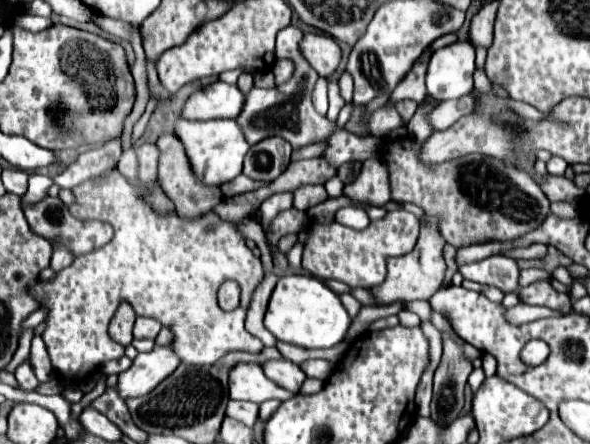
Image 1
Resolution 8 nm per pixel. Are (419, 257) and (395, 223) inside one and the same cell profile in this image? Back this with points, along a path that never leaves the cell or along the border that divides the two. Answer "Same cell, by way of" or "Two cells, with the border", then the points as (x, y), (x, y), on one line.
Two cells, with the border (371, 290), (385, 282), (386, 268), (390, 258), (406, 255), (415, 248), (422, 224)

